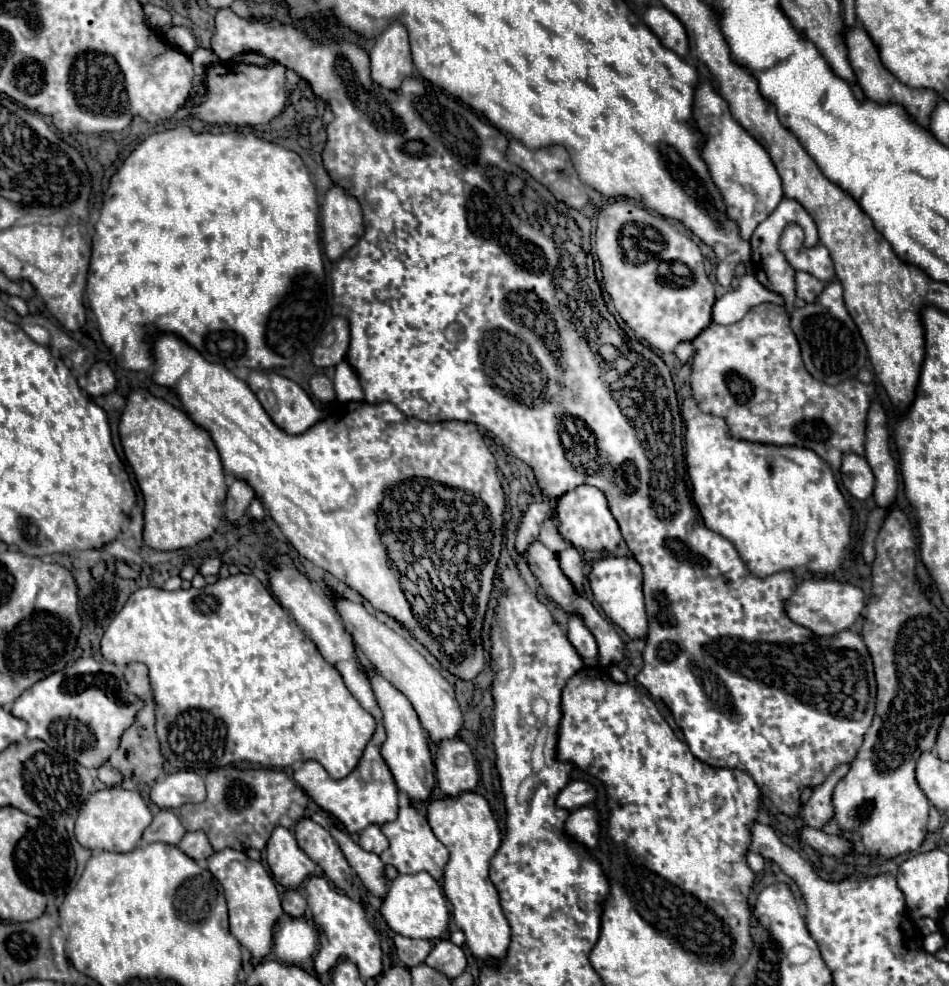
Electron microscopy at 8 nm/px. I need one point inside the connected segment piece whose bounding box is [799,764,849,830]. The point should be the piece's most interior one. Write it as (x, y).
(818, 811)

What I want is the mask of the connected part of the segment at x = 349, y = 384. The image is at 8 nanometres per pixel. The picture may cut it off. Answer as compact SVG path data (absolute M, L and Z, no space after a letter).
M345 360L335 367L333 384L335 384L335 394L337 394L337 400L339 400L339 402L364 401L364 393L363 390L361 390L361 386L359 386L359 378L357 374L355 374L355 370L353 370Z

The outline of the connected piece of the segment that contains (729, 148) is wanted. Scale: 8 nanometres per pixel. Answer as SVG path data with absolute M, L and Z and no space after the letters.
M699 84L695 94L695 122L707 136L703 146L703 158L711 170L711 178L715 186L723 192L727 214L739 222L743 238L751 238L755 226L763 222L783 200L783 188L779 172L775 170L767 150L751 138L739 122L731 118L727 110L727 102L719 98L719 94L711 88L711 84Z

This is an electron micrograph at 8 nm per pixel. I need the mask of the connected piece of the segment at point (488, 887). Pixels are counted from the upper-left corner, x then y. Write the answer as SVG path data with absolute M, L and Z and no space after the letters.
M461 794L459 798L439 798L429 802L427 820L433 834L447 846L449 862L443 874L443 890L453 906L455 924L465 934L465 944L473 958L483 966L497 966L505 958L511 928L501 910L497 890L489 880L489 860L501 846L501 832L487 800L479 794Z

